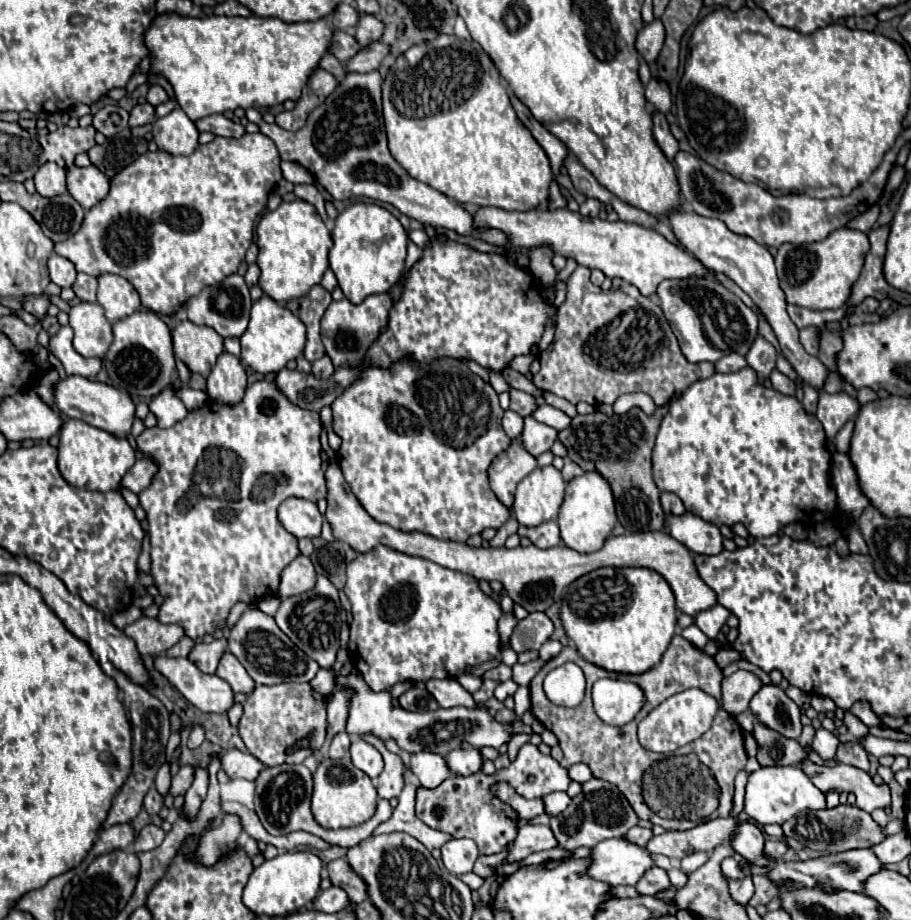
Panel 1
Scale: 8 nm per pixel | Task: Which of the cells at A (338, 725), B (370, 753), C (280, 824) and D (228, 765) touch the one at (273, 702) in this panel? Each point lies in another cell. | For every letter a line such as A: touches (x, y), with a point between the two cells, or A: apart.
A: touches (327, 721)
B: apart
C: touches (282, 764)
D: touches (255, 757)

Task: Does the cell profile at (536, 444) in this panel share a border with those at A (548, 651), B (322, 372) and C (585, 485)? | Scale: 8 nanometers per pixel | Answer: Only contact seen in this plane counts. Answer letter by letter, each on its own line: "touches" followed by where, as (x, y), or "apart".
A: apart
B: apart
C: apart

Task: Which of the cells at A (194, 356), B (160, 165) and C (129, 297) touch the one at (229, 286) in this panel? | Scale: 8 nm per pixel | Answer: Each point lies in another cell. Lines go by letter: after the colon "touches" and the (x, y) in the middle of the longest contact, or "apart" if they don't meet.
A: touches (204, 325)
B: touches (207, 287)
C: apart

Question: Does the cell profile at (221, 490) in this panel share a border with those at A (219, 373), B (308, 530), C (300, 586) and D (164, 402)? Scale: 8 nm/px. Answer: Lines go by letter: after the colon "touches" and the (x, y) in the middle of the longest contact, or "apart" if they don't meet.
A: touches (230, 404)
B: touches (277, 511)
C: touches (282, 572)
D: touches (173, 424)

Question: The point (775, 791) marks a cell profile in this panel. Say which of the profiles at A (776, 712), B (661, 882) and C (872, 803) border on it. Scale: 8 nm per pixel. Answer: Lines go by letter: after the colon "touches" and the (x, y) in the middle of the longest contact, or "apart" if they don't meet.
A: apart
B: apart
C: touches (809, 779)

